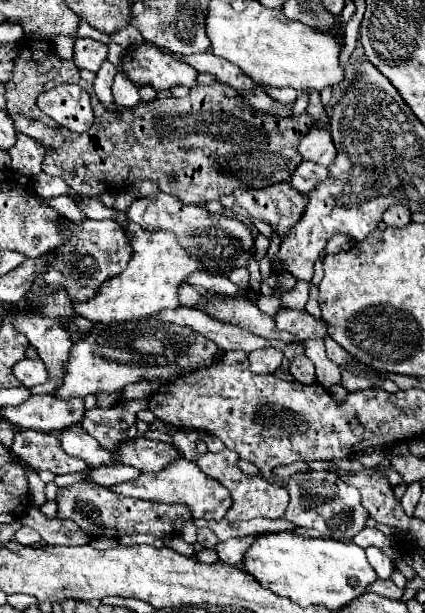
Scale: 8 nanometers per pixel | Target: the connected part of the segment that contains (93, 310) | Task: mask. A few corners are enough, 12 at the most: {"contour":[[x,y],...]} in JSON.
{"contour":[[130,222],[132,264],[74,304],[94,324],[178,308],[204,270],[166,230]]}

